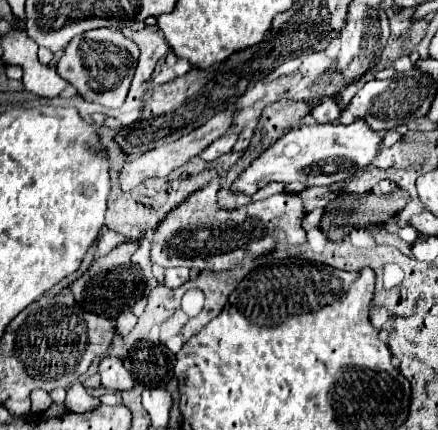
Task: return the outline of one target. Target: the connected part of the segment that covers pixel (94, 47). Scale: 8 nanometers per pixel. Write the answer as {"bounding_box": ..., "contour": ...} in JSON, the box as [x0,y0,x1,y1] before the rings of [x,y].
{"bounding_box":[57,28,139,108],"contour":[[[97,28],[69,42],[69,46],[65,48],[63,56],[57,62],[57,70],[61,78],[71,82],[85,100],[103,104],[107,108],[119,108],[127,98],[137,60],[139,60],[137,44],[125,38],[119,28]]]}

